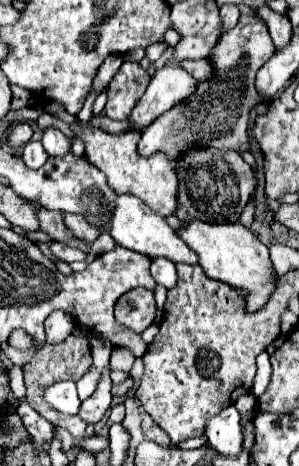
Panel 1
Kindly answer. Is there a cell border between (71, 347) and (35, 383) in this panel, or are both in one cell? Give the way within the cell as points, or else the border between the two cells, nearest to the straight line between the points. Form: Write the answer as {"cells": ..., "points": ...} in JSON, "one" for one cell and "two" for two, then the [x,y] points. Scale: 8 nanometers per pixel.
{"cells":"one","points":[[45,359]]}

